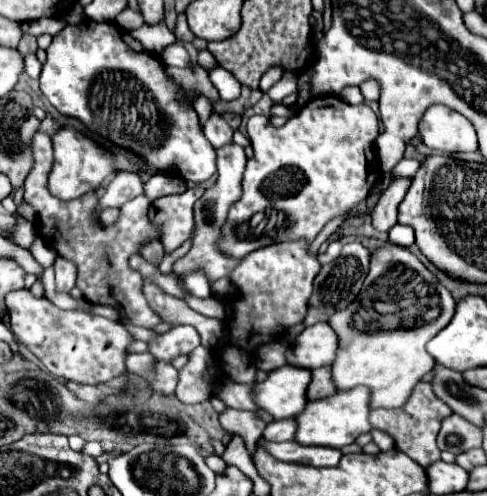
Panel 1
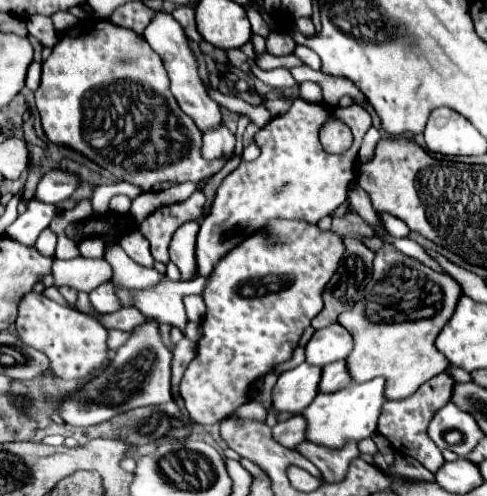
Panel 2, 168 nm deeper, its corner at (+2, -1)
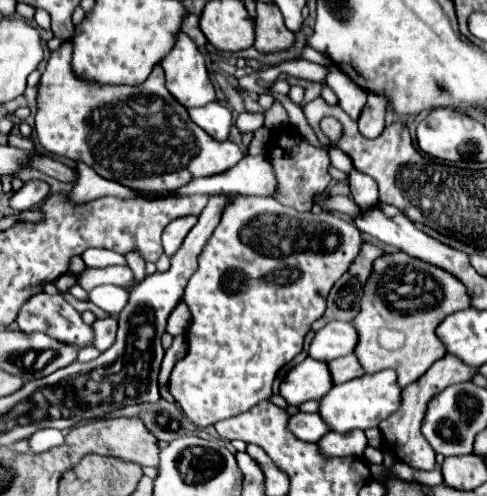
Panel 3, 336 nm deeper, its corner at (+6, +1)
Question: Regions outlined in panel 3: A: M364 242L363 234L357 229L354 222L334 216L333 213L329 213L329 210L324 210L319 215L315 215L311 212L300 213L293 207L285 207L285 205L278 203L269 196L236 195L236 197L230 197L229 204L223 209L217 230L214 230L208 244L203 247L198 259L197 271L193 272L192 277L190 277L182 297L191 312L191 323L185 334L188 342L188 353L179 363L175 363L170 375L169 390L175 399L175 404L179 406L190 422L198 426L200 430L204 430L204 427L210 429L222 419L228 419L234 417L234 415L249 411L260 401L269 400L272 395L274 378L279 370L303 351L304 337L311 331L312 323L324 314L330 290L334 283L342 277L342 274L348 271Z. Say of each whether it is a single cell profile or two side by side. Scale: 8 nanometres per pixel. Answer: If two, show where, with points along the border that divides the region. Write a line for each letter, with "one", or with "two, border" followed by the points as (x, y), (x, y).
A: one

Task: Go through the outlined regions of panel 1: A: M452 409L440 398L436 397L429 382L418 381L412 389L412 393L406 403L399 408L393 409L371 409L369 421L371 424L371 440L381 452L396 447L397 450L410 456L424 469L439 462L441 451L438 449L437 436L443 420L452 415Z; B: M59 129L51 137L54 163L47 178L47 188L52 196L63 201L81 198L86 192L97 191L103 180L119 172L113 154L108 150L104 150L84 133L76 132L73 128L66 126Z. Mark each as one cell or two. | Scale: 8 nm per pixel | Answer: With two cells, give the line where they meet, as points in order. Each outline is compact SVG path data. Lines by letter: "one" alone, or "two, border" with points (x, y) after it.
A: two, border (373, 429), (375, 427), (385, 431), (392, 438), (395, 446)
B: one

